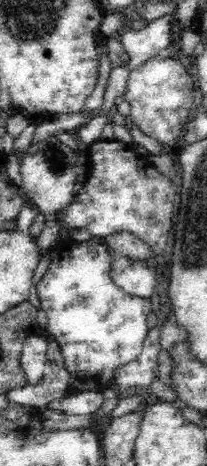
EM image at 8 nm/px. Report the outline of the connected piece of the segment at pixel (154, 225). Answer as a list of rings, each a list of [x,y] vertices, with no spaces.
[[[100,139],[91,144],[88,151],[88,177],[82,189],[65,208],[56,212],[61,231],[69,235],[69,239],[75,230],[88,231],[92,238],[128,231],[148,242],[153,255],[162,254],[175,212],[174,183],[127,143],[116,139]]]

